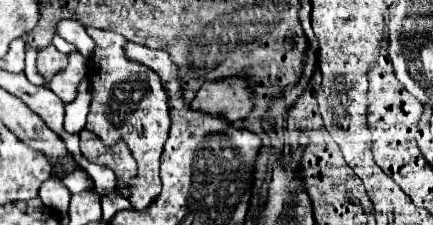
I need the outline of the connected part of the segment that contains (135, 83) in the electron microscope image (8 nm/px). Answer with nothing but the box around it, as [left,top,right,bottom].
[86,27,170,209]

